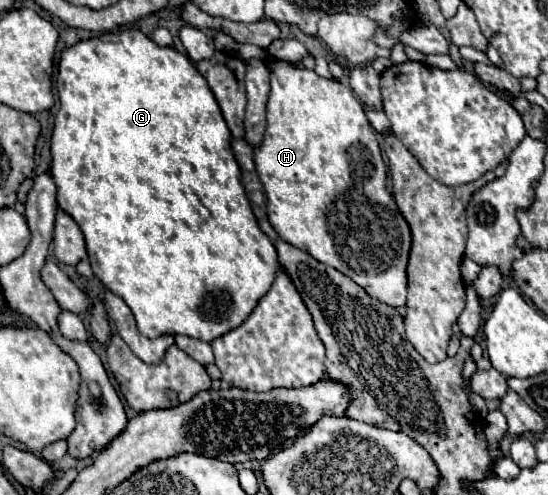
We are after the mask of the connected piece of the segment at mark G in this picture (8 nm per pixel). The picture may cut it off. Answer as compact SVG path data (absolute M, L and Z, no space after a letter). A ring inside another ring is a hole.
M124 29L120 37L114 37L118 41L106 41L106 45L102 45L102 53L98 51L98 47L94 45L94 39L84 39L72 47L66 47L60 55L60 63L58 63L58 77L56 77L56 91L58 91L58 99L60 99L60 109L58 109L58 115L54 119L54 131L52 131L52 139L50 139L50 153L52 153L52 163L50 163L50 175L58 187L58 193L56 193L56 199L58 199L58 205L62 211L66 211L80 227L80 231L84 233L84 239L86 239L86 249L88 249L88 257L90 257L90 263L92 263L92 269L94 269L94 275L118 297L122 297L126 301L126 305L132 309L134 317L136 317L136 323L138 323L138 331L146 337L158 337L158 335L188 335L188 337L194 337L194 339L202 339L202 341L214 341L216 337L222 337L224 333L236 329L238 325L242 325L246 321L246 317L252 313L252 309L256 307L256 303L260 301L260 297L270 289L272 281L276 279L276 273L278 273L278 259L276 259L276 249L272 245L272 241L268 239L266 233L262 233L262 229L258 227L256 223L256 217L252 213L252 207L246 199L246 193L244 193L244 187L240 183L240 167L234 159L234 153L232 153L232 147L230 147L230 129L220 113L220 107L206 83L206 79L200 75L200 71L190 63L190 59L176 51L174 47L160 47L152 37L144 35L140 29Z

